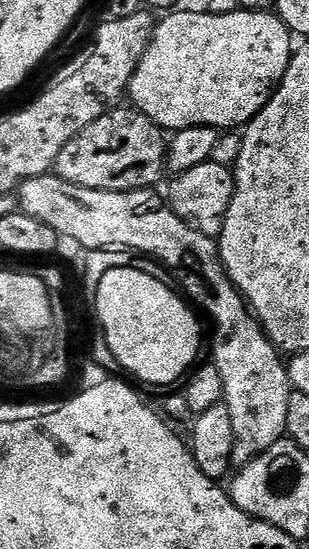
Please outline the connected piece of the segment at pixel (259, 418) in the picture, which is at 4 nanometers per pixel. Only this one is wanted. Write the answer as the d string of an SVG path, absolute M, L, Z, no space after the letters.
M55 173L27 179L18 188L19 210L50 225L50 229L54 229L65 240L73 239L78 246L88 251L141 251L144 255L161 259L166 266L176 270L176 279L181 287L179 290L201 312L204 310L216 322L211 362L222 377L222 402L234 421L232 461L237 468L242 468L254 461L254 457L266 453L270 445L285 438L286 413L293 393L288 364L265 335L260 320L252 314L244 296L233 285L232 278L220 259L219 242L213 236L198 233L190 225L183 223L167 202L161 196L159 199L156 193L152 189L86 189L59 179Z

